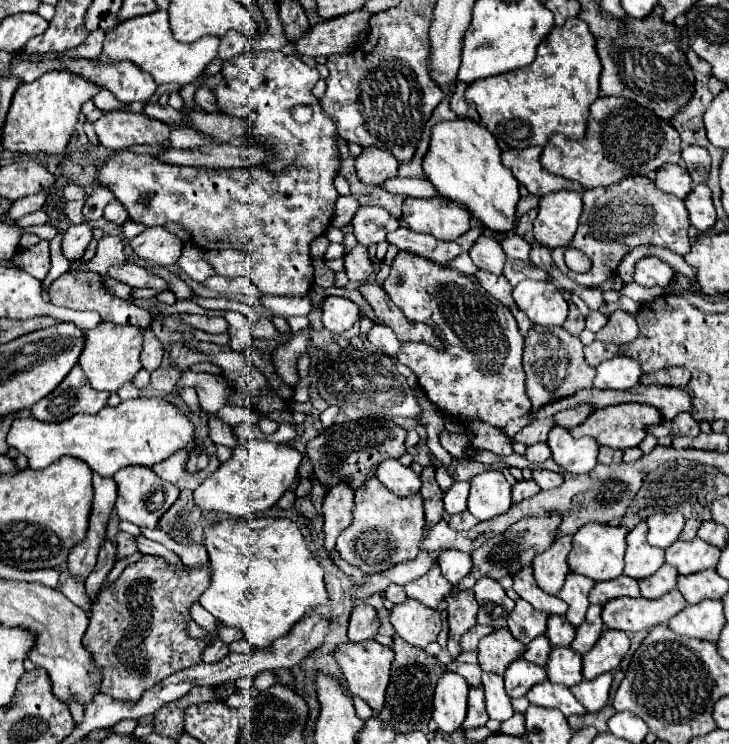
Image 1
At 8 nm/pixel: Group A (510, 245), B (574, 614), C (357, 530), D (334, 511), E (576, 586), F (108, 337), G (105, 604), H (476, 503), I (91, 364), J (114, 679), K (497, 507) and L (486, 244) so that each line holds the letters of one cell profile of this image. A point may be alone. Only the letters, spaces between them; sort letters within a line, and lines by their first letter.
A
B E
C
D
F I
G J
H K
L

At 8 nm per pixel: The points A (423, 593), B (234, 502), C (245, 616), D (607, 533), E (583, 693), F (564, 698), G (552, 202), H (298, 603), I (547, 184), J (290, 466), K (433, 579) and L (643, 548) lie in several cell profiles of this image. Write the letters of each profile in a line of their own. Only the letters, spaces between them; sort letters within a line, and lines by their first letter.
A K
B J
C H
D
E
F
G
I
L

